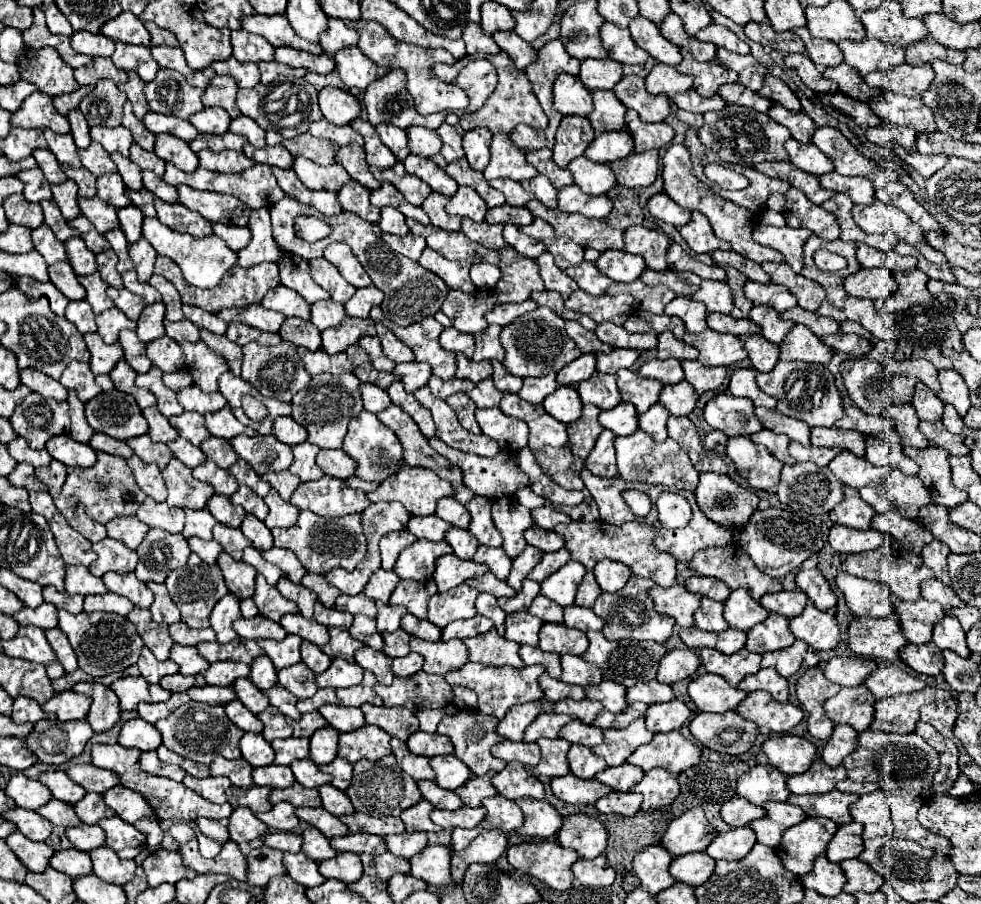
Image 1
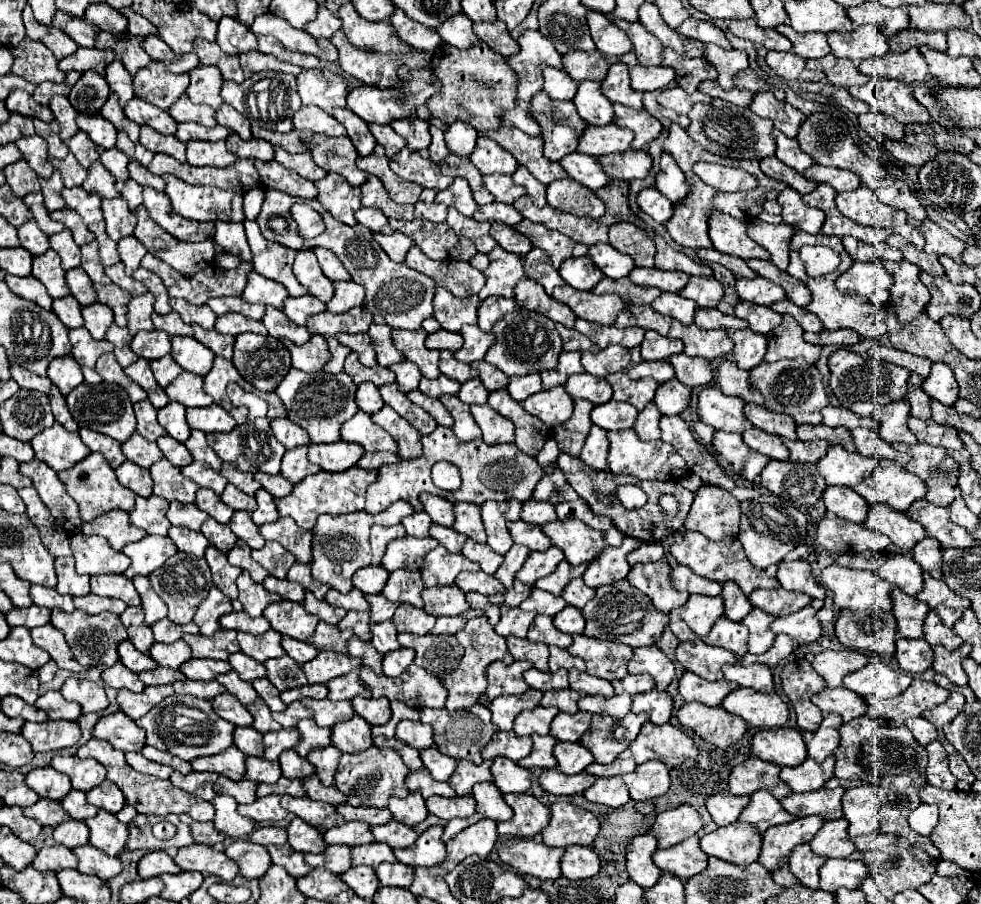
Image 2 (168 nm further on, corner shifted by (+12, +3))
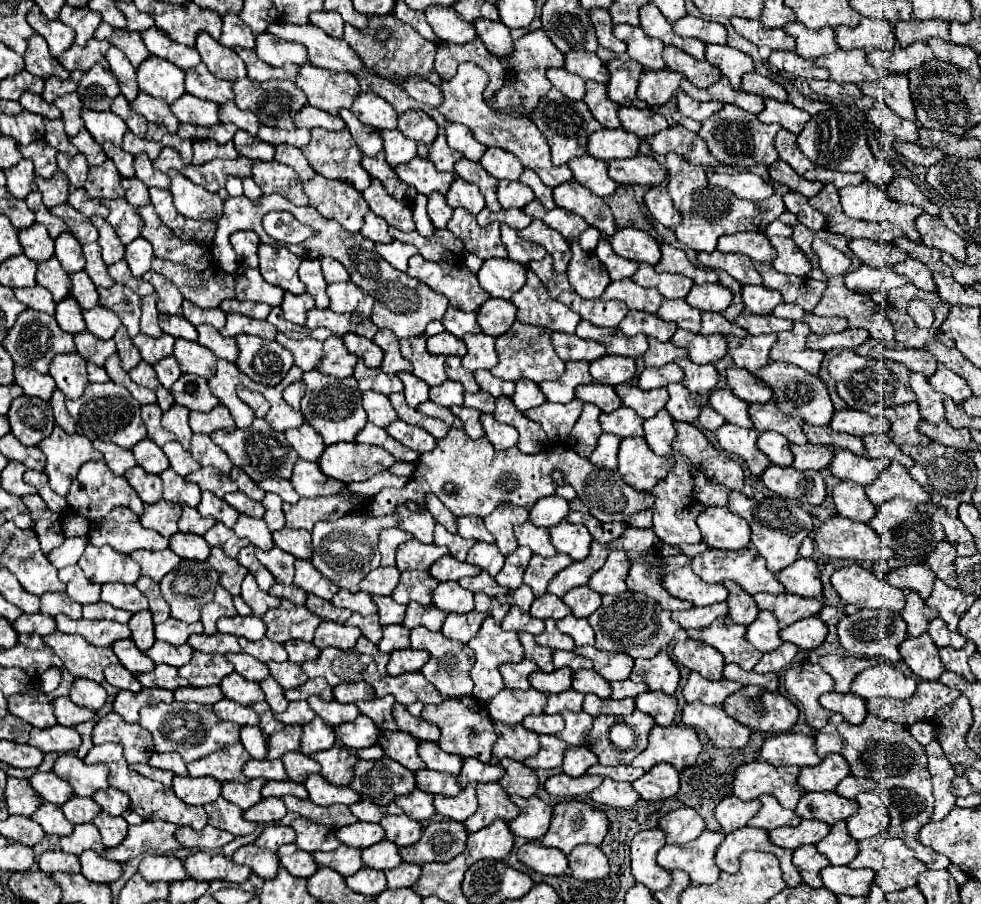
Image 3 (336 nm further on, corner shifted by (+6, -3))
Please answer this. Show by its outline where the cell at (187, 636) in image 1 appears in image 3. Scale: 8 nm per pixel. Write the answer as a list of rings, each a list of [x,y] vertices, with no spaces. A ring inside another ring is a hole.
[[[169,617],[161,625],[155,625],[155,637],[159,641],[171,643],[171,645],[183,645],[191,633],[203,633],[201,621],[189,625],[189,623],[183,623],[183,621]]]

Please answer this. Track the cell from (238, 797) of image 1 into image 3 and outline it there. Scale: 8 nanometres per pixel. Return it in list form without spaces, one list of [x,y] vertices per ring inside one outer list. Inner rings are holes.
[[[261,777],[251,779],[249,783],[229,781],[229,783],[223,783],[221,795],[227,801],[233,801],[235,805],[239,805],[241,809],[249,809],[251,805],[257,805],[261,801],[261,787],[263,785],[265,785],[265,781]]]

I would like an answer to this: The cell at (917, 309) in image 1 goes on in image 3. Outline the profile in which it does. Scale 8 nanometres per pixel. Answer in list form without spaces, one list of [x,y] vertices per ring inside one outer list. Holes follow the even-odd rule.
[[[907,259],[903,263],[897,263],[897,265],[893,265],[893,271],[907,277],[909,283],[913,283],[915,287],[919,287],[923,291],[935,291],[935,281],[933,281],[931,271],[927,269],[925,263],[917,261],[917,259]]]

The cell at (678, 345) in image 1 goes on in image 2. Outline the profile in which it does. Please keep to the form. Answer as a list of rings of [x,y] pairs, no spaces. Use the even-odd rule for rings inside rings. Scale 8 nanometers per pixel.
[[[647,331],[645,339],[641,343],[641,357],[645,361],[659,361],[659,359],[669,359],[675,353],[683,351],[681,339],[669,339],[661,337],[655,331]]]

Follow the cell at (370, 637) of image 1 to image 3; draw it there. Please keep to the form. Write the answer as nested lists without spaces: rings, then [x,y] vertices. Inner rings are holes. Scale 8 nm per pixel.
[[[353,613],[353,615],[345,621],[345,625],[355,625],[355,627],[359,627],[361,633],[363,633],[369,641],[373,641],[373,643],[379,643],[379,641],[381,641],[381,623],[379,623],[377,613],[375,613],[375,615],[369,615],[369,617],[363,617],[363,615],[359,615],[359,613]]]

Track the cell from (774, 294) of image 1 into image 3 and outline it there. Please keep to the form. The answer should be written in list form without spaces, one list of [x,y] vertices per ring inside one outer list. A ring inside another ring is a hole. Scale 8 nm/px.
[[[745,285],[741,293],[747,311],[755,315],[769,315],[773,313],[775,305],[783,301],[781,293],[777,293],[775,289],[767,289],[765,285]]]

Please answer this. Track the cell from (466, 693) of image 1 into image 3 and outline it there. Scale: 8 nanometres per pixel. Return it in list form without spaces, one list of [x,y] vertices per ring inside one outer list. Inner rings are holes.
[[[487,617],[487,619],[483,621],[483,625],[481,625],[481,629],[479,629],[479,633],[477,633],[477,637],[473,637],[473,639],[469,641],[469,647],[473,649],[473,653],[475,653],[475,657],[477,657],[475,667],[473,667],[473,671],[471,671],[471,679],[473,679],[473,683],[475,683],[475,687],[473,687],[473,697],[483,699],[483,701],[489,701],[489,699],[493,699],[493,697],[505,687],[505,685],[503,685],[503,679],[501,679],[501,673],[499,673],[497,667],[499,667],[501,663],[507,663],[507,661],[511,661],[511,663],[521,661],[521,659],[523,659],[523,647],[521,647],[521,643],[519,643],[517,633],[515,633],[515,631],[505,631],[505,629],[501,629],[501,627],[493,621],[493,617]]]

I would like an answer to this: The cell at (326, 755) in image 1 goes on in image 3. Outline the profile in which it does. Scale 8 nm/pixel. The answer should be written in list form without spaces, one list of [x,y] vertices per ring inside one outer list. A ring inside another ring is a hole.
[[[315,717],[307,725],[303,725],[301,745],[299,751],[305,755],[311,755],[313,751],[325,751],[335,745],[335,733],[333,727],[329,727],[321,717]]]

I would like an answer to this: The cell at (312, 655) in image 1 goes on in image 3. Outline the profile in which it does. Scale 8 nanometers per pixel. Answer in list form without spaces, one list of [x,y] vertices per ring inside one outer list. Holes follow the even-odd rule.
[[[287,641],[285,643],[285,649],[289,653],[289,661],[293,663],[305,663],[305,661],[315,661],[319,657],[319,649],[313,645],[313,643],[303,643],[303,641]]]

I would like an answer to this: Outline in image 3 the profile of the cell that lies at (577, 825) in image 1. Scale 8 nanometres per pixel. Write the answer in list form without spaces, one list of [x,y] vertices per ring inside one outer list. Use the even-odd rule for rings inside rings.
[[[563,801],[553,807],[549,831],[543,835],[541,845],[561,849],[565,855],[581,845],[601,845],[609,821],[605,811],[583,801]]]

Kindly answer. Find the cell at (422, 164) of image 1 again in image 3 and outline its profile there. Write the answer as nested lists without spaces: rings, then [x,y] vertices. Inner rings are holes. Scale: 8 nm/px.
[[[413,157],[411,161],[397,165],[395,173],[401,181],[415,187],[423,195],[431,195],[433,191],[439,191],[445,195],[449,189],[449,183],[455,179],[455,173],[437,171],[429,159],[421,159],[421,157]]]

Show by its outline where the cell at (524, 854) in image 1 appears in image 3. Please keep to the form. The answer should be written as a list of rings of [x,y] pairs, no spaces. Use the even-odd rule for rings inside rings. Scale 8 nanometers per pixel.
[[[541,843],[521,845],[517,857],[521,863],[543,875],[565,875],[567,871],[567,855],[553,847],[543,847]]]

